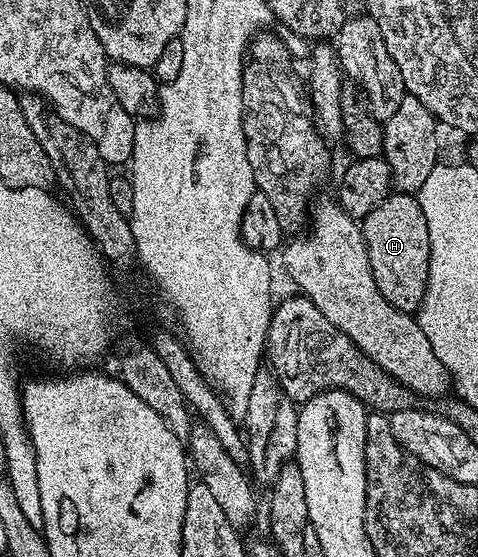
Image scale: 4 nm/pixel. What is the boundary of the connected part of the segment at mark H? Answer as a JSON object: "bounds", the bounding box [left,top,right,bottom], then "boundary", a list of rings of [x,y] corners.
{"bounds":[361,192,430,311],"boundary":[[[401,192],[391,193],[368,216],[361,219],[362,235],[368,248],[368,260],[382,295],[396,308],[417,311],[426,295],[426,281],[430,267],[430,237],[424,212],[417,197]]]}

